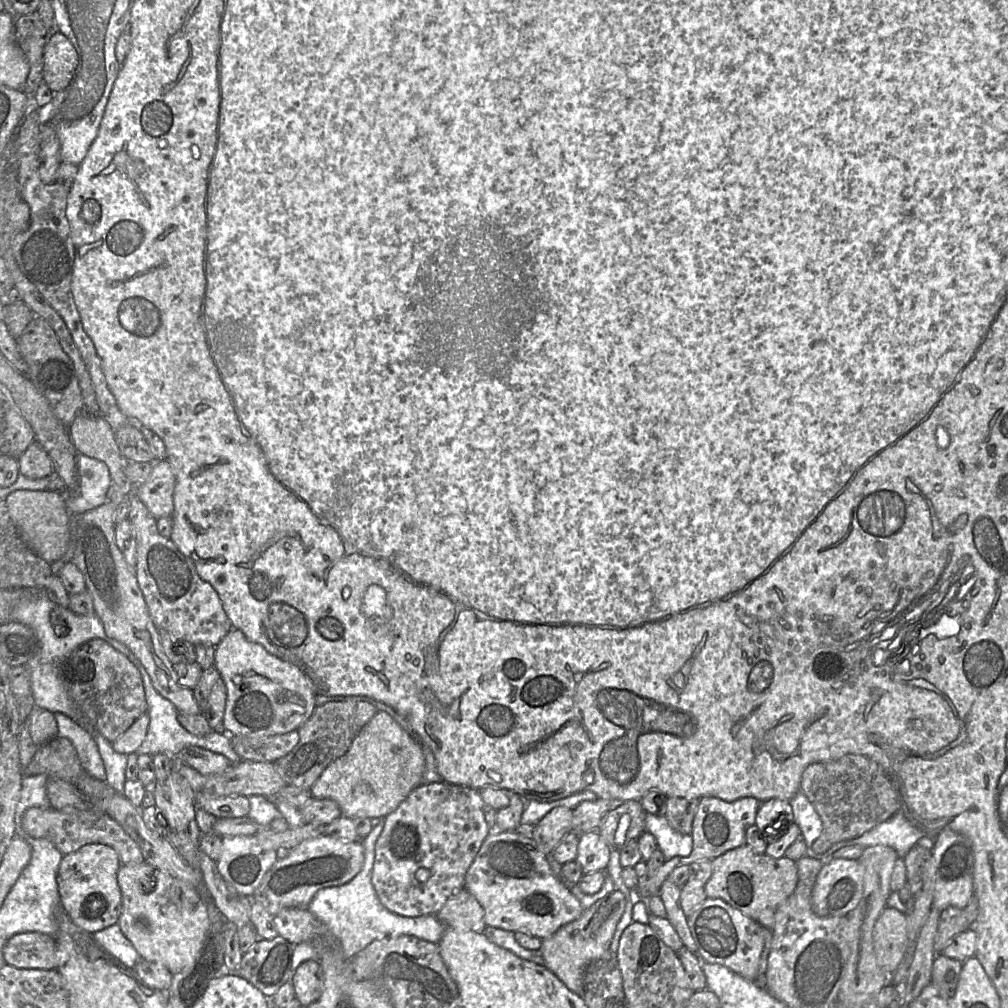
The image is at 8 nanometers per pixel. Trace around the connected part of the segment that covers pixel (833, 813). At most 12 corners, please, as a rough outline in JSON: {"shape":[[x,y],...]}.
{"shape":[[858,754],[810,764],[800,791],[822,820],[817,854],[901,811]]}

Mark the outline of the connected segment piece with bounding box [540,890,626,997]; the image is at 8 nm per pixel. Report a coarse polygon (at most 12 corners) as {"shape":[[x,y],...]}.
{"shape":[[614,890],[542,941],[545,967],[583,994],[625,907]]}

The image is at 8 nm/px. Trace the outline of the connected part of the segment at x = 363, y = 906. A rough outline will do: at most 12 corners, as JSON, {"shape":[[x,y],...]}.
{"shape":[[384,819],[360,839],[364,863],[307,907],[347,958],[371,942],[411,935],[438,944],[435,915],[406,917],[379,901],[371,878]]}

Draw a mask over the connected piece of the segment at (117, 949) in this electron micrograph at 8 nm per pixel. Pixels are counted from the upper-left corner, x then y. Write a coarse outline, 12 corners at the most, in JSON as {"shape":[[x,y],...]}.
{"shape":[[118,924],[95,932],[98,945],[127,968],[142,958]]}

